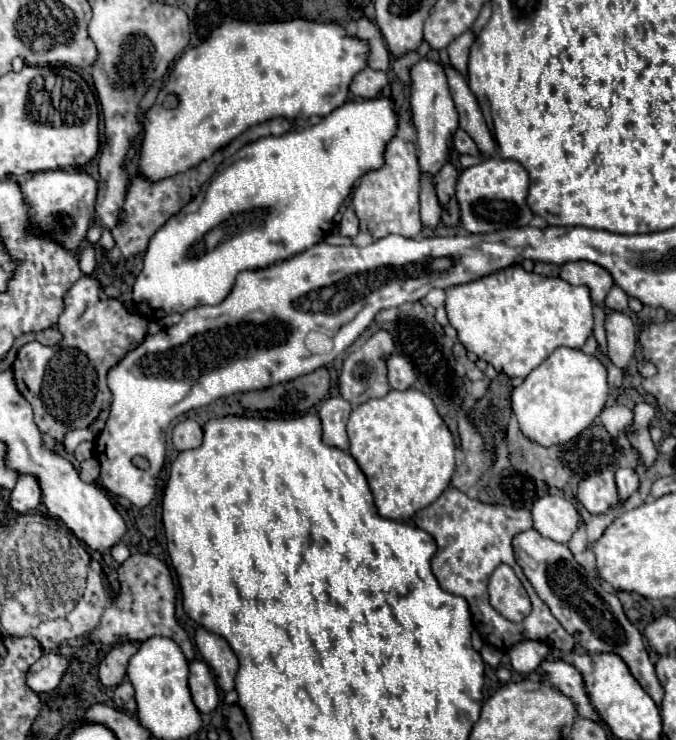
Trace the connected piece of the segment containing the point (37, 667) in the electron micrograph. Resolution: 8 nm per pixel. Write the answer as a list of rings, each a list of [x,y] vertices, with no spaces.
[[[44,654],[38,662],[34,662],[26,674],[26,684],[30,690],[34,690],[36,694],[42,692],[50,692],[54,690],[60,680],[62,674],[66,672],[70,660],[60,656],[60,654]]]

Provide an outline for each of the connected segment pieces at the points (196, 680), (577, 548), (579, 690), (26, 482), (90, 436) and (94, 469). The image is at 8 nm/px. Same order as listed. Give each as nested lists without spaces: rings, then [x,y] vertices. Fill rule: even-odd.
[[[202,660],[190,664],[190,694],[198,712],[212,712],[218,706],[216,680]]]
[[[580,522],[580,528],[576,530],[576,534],[570,538],[570,550],[574,552],[574,554],[580,554],[580,552],[584,552],[584,548],[586,548],[586,524],[584,522]]]
[[[546,660],[542,666],[540,666],[540,672],[546,674],[546,680],[556,688],[560,690],[564,696],[568,696],[574,706],[576,706],[576,712],[582,716],[582,718],[588,718],[588,720],[594,720],[596,724],[604,724],[598,716],[598,712],[594,710],[588,694],[586,694],[586,686],[584,686],[584,680],[580,676],[580,672],[568,664],[568,662],[550,662]]]
[[[20,476],[16,482],[16,488],[10,494],[10,506],[18,514],[26,514],[28,510],[34,510],[40,504],[40,486],[36,484],[34,476]]]
[[[86,428],[86,430],[72,430],[72,432],[68,432],[68,436],[64,436],[62,446],[66,448],[66,452],[68,452],[68,454],[72,454],[72,452],[74,452],[74,448],[76,448],[80,442],[94,442],[95,439],[96,435],[92,430],[90,430],[90,428]]]
[[[90,458],[90,460],[84,460],[80,464],[80,476],[84,482],[96,482],[98,476],[100,476],[100,462],[96,458]]]

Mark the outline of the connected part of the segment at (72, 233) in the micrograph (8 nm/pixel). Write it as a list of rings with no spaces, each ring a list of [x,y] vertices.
[[[50,170],[32,174],[28,180],[22,180],[20,186],[24,188],[28,210],[32,212],[32,228],[38,232],[48,232],[52,240],[60,240],[64,248],[72,248],[72,252],[78,254],[94,216],[98,182],[86,172]]]

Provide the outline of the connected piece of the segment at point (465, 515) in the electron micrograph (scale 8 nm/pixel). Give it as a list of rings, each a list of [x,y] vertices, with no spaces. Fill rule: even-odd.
[[[448,488],[442,492],[442,496],[436,502],[418,510],[412,520],[418,528],[426,530],[436,540],[438,552],[432,558],[432,570],[444,590],[468,600],[472,622],[486,644],[496,646],[500,650],[502,648],[510,650],[514,644],[522,640],[540,640],[540,642],[546,642],[550,648],[558,648],[566,654],[574,650],[574,638],[562,628],[562,624],[552,616],[550,608],[538,598],[538,594],[526,580],[522,568],[514,560],[512,536],[516,536],[516,532],[532,528],[532,516],[528,508],[508,508],[500,504],[486,504],[486,502],[468,498],[458,488]],[[500,564],[508,564],[514,568],[516,576],[520,578],[520,582],[524,584],[530,596],[532,612],[520,624],[502,618],[498,612],[494,612],[494,608],[488,602],[488,592],[486,592],[488,578],[494,572],[494,568]]]

